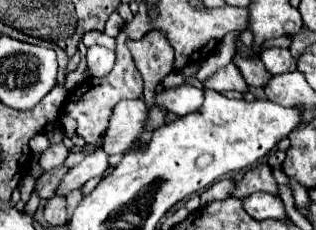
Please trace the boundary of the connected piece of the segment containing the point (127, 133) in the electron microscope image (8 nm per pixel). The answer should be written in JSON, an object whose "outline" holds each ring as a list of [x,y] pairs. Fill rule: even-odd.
{"outline":[[[143,99],[117,103],[104,135],[103,149],[109,155],[129,151],[133,141],[143,133],[147,115],[149,115],[149,107],[145,105]]]}

